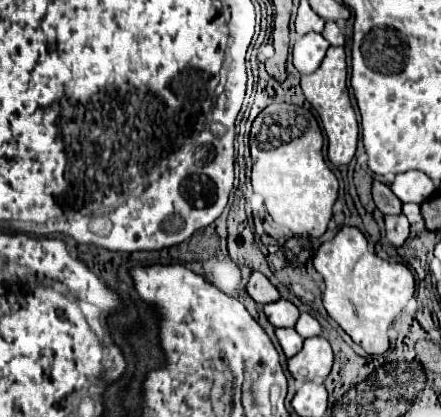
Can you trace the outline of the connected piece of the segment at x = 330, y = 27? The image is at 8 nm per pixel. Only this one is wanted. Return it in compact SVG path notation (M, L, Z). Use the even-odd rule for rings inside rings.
M325 22L323 36L333 46L343 46L343 42L345 42L345 38L343 38L343 34L341 34L341 30L339 30L339 26L335 22Z

